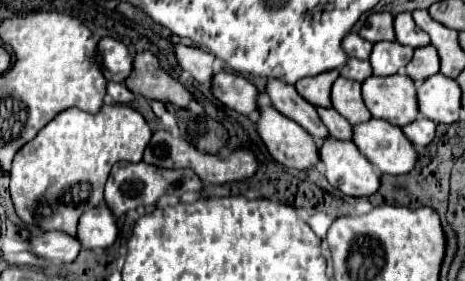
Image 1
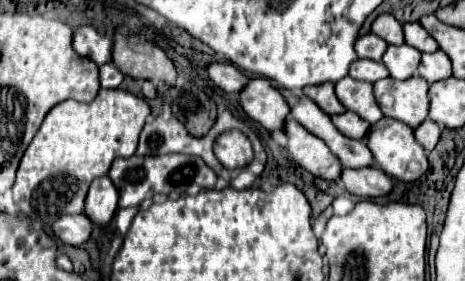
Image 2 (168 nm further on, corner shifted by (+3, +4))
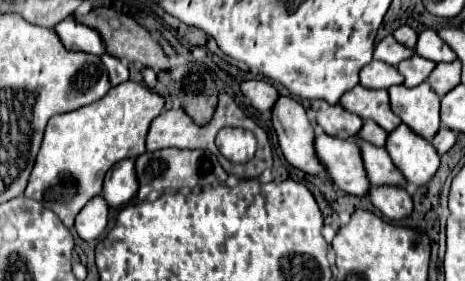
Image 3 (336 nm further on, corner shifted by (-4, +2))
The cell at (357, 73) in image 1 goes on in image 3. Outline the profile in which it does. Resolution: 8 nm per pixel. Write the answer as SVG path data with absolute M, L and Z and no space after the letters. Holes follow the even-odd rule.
M370 61L360 71L360 85L368 89L388 89L392 85L400 85L402 81L404 77L398 73L398 69L382 61Z

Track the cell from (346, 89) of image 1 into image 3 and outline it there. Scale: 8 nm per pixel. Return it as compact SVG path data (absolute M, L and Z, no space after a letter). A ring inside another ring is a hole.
M356 85L352 91L346 91L342 95L340 105L362 119L376 121L386 131L392 131L402 123L390 109L386 89L366 89L362 85Z

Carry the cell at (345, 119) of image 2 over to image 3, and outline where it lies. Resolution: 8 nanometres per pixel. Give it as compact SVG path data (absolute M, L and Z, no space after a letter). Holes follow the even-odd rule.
M364 121L364 127L360 129L360 137L364 139L364 141L368 141L368 143L372 143L372 145L378 145L378 147L384 147L384 143L386 143L386 131L384 129L380 129L378 127L378 123L374 123L374 121Z

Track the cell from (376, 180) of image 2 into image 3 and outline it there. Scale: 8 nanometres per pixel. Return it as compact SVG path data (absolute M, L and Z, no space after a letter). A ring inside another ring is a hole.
M380 185L370 187L368 199L388 219L404 219L412 211L412 199L402 185Z

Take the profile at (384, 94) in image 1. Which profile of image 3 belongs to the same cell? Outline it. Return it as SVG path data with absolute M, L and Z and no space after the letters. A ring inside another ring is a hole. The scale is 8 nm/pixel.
M426 81L412 89L404 85L394 85L388 89L388 93L390 93L392 111L402 119L402 123L406 123L414 133L418 133L426 141L430 141L440 127L440 97L432 91L432 87Z

